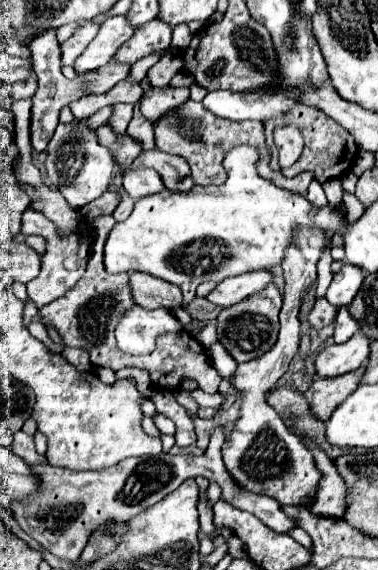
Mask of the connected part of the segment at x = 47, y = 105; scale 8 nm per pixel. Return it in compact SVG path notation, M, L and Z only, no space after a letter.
M56 28L44 30L40 34L36 34L34 38L30 38L30 50L32 50L32 62L34 62L34 70L38 76L38 90L32 98L32 120L30 120L30 140L32 140L32 148L36 152L46 150L46 144L50 140L50 136L54 134L56 126L58 126L58 116L60 110L72 102L76 102L78 98L88 94L88 78L92 74L96 74L96 70L90 70L74 80L64 78L62 74L62 52L60 52L60 44L56 38Z

